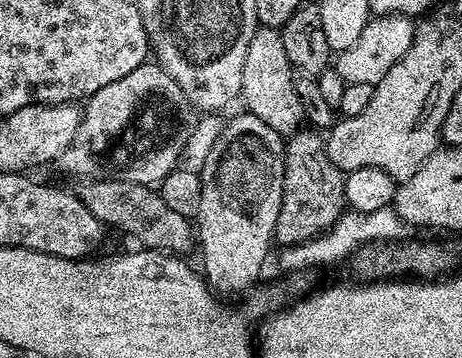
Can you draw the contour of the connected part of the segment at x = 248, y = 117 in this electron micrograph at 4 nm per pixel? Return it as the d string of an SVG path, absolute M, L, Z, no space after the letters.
M240 111L237 117L223 122L214 147L210 147L210 155L206 155L204 165L198 171L202 179L202 207L198 207L196 212L194 228L198 234L198 254L204 260L202 276L217 294L225 298L235 293L247 294L257 284L255 281L264 269L268 248L274 245L284 190L285 144L285 138L274 131L270 123L262 123L258 115Z

